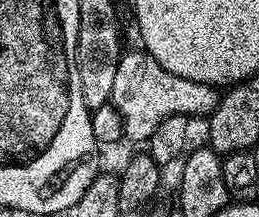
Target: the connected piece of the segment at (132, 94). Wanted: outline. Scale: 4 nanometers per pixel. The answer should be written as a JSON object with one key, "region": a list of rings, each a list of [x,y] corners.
{"region":[[[147,51],[122,52],[119,71],[115,71],[115,91],[111,102],[116,116],[123,119],[123,131],[128,140],[148,142],[151,131],[171,115],[183,115],[190,119],[208,118],[221,102],[218,86],[195,83],[195,79],[183,79],[183,75],[171,75]]]}

